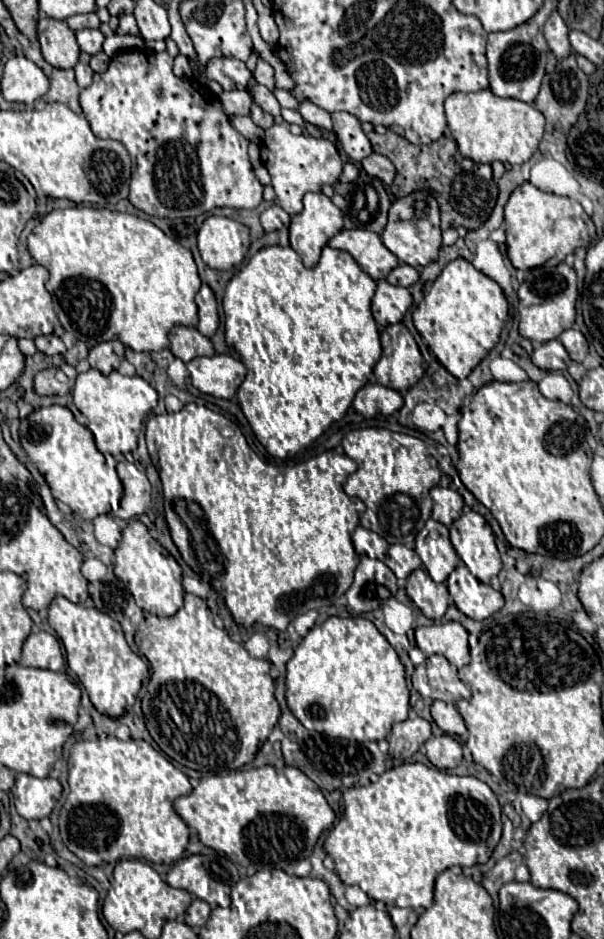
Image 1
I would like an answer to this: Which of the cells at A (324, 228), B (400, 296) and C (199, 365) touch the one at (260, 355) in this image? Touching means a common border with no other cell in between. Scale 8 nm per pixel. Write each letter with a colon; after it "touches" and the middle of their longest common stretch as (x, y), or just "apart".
A: touches (301, 258)
B: touches (371, 306)
C: touches (246, 371)

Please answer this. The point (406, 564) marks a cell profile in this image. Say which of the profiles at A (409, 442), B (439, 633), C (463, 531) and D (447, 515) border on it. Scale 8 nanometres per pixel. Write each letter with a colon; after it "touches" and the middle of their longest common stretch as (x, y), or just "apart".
A: touches (402, 544)
B: apart
C: apart
D: apart

